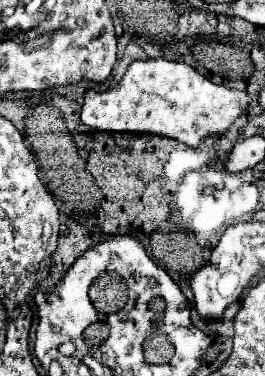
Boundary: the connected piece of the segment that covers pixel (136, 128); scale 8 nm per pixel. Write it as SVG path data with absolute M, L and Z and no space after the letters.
M147 59L133 61L117 87L103 93L87 89L81 107L81 123L99 131L161 133L189 147L197 147L207 135L225 133L245 111L247 103L245 91L215 85L187 63Z

